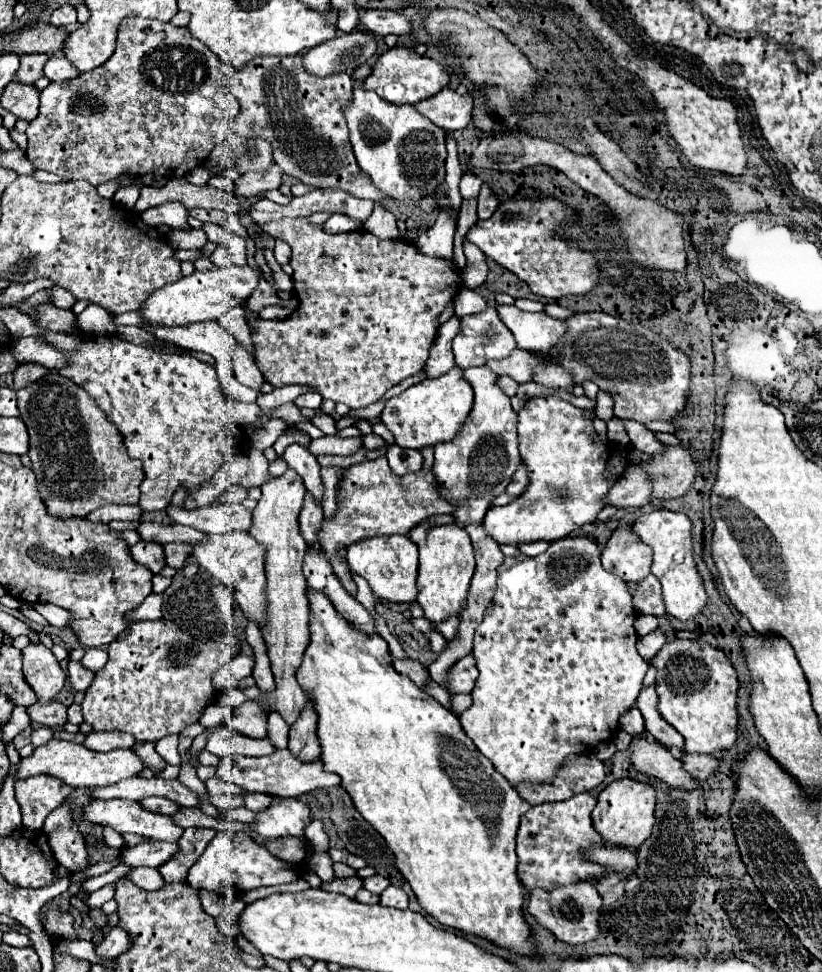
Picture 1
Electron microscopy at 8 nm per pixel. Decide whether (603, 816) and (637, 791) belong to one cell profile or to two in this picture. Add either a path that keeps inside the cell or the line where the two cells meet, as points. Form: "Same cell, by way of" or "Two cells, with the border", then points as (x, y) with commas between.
Same cell, by way of (628, 804)

